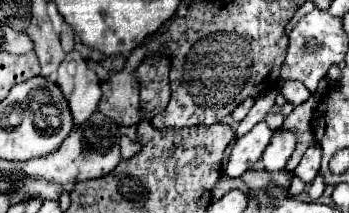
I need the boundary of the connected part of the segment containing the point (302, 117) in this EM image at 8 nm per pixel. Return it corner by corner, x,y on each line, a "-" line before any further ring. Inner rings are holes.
310,95
308,101
304,101
302,105
294,107
294,111
290,115
284,117
284,123
280,129
276,131
292,131
294,137
296,137
296,153
290,157
288,165
286,165
286,171
294,171
296,165
300,163
304,151
310,147
310,143
314,143
314,135
312,135
312,129
310,129
310,119
312,119
312,113
316,109
318,101
316,101
316,95

